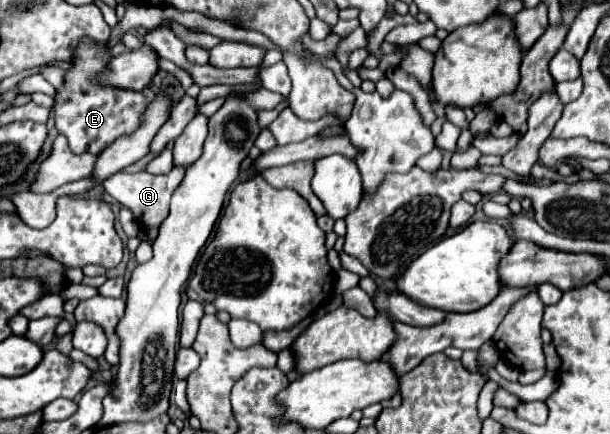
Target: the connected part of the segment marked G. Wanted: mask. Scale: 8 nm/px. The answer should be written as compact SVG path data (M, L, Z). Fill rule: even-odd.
M173 167L171 173L167 173L167 175L151 175L147 171L139 171L139 173L115 173L115 175L111 175L111 177L107 177L103 181L103 187L105 187L105 191L115 201L119 201L123 207L131 209L131 213L135 215L135 219L141 225L157 227L167 217L171 195L173 195L175 187L179 187L179 183L183 181L183 175L185 175L185 171L181 167Z

